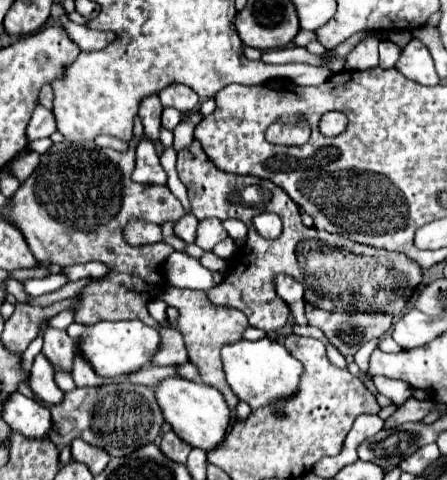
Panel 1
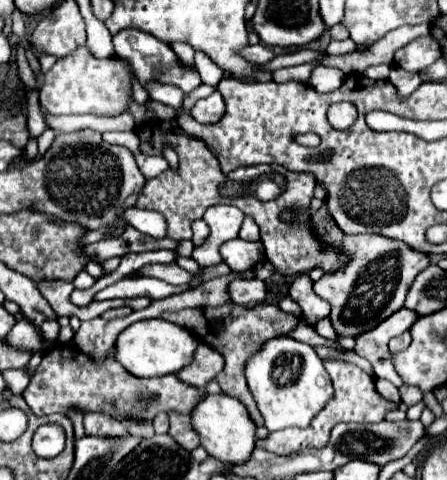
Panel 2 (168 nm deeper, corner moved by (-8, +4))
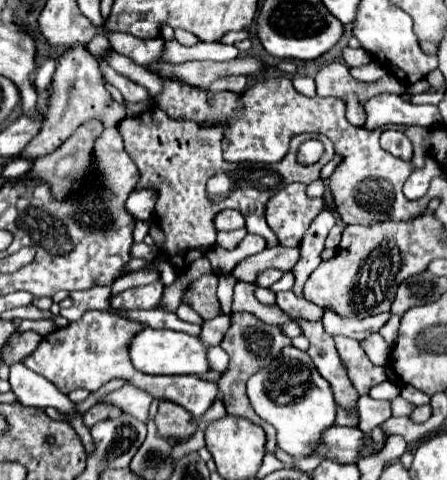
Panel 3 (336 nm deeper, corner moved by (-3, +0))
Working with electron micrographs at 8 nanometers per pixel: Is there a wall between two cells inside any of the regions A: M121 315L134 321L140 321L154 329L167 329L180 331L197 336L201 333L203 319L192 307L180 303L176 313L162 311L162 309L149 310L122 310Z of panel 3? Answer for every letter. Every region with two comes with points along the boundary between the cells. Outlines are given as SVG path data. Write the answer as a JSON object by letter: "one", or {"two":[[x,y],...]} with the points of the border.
{"A":{"two":[[176,313],[183,320],[201,325]]}}

